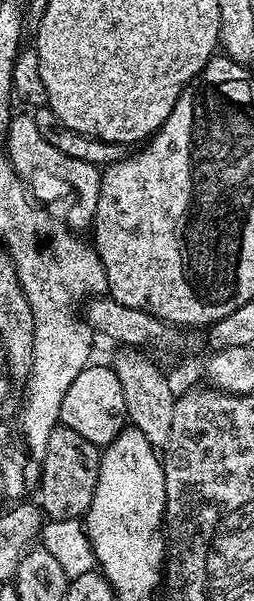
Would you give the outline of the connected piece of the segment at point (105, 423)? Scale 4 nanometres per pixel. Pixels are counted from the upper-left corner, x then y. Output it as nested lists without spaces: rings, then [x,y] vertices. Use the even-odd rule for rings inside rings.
[[[90,365],[71,381],[61,406],[60,426],[75,429],[79,437],[87,437],[98,449],[103,449],[127,426],[127,404],[123,397],[123,388],[112,366],[96,367]]]

